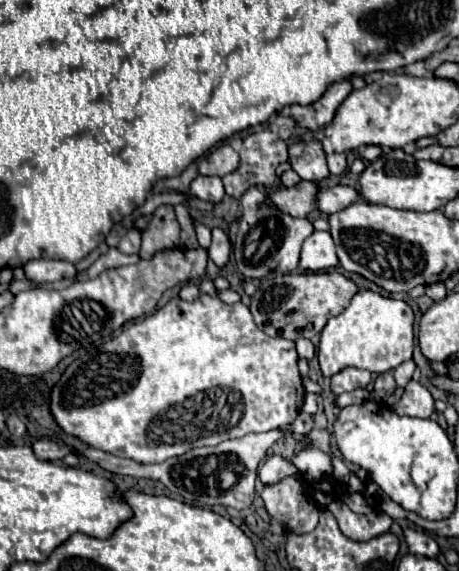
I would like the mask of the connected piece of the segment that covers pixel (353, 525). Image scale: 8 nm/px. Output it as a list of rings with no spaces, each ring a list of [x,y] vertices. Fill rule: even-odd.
[[[333,503],[329,509],[335,515],[341,531],[351,541],[369,541],[377,535],[387,533],[393,525],[393,519],[383,511],[373,511],[369,515],[357,515],[345,503]]]

